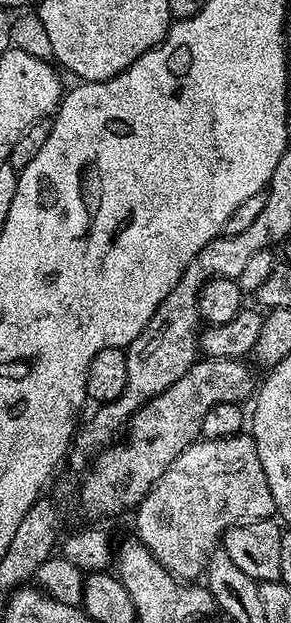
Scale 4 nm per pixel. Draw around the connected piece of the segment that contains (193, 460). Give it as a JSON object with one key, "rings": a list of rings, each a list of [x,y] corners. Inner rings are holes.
{"rings":[[[240,432],[232,438],[209,438],[194,442],[153,484],[153,488],[139,502],[134,511],[135,530],[143,547],[157,559],[169,573],[180,580],[195,580],[204,573],[213,551],[220,545],[222,536],[231,526],[241,522],[256,522],[275,514],[273,492],[265,480],[261,460],[257,456],[255,440],[250,433]]]}

